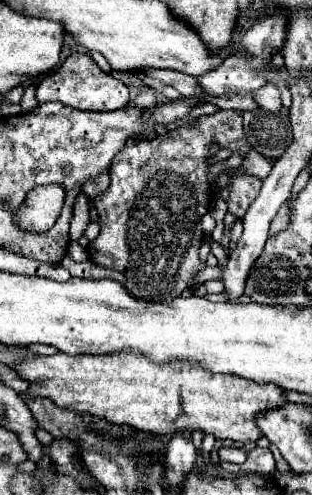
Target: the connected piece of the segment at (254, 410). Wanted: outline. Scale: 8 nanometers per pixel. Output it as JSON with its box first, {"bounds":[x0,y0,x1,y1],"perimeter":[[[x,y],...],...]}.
{"bounds":[16,354,286,444],"perimeter":[[[54,354],[54,356],[34,356],[24,360],[16,366],[20,378],[30,380],[28,394],[50,398],[62,408],[72,412],[86,412],[100,418],[108,418],[116,424],[128,424],[138,430],[148,430],[152,434],[172,436],[176,432],[194,432],[200,430],[204,434],[212,434],[218,442],[232,438],[240,444],[258,440],[262,432],[254,424],[254,416],[268,408],[278,408],[286,402],[280,388],[272,384],[258,384],[250,382],[248,378],[238,378],[236,374],[212,374],[198,366],[190,364],[168,364],[156,366],[154,362],[136,356],[136,354],[110,354],[110,356],[68,356],[68,354]]]}

